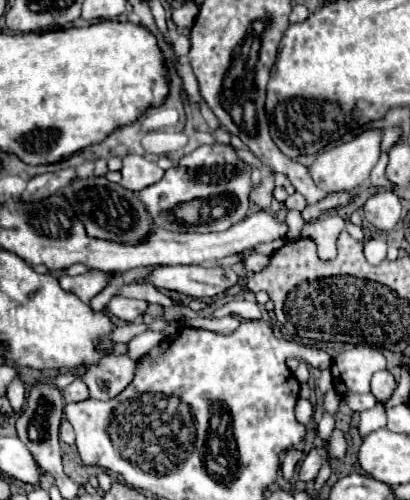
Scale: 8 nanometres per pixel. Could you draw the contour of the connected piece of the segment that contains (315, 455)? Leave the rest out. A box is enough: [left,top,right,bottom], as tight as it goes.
[298,448,326,482]

